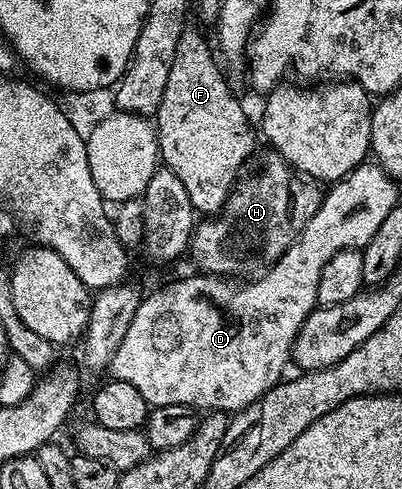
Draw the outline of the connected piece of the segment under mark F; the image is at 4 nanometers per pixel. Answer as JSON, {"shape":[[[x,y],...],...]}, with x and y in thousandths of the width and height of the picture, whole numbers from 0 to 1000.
{"shape":[[[460,57],[443,74],[443,106],[433,106],[433,131],[423,131],[423,164],[413,164],[413,188],[403,188],[403,213],[393,213],[383,235],[396,321],[405,337],[443,368],[453,368],[453,384],[463,384],[463,401],[473,401],[480,431],[498,442],[537,442],[557,427],[592,366],[607,329],[627,315],[642,290],[642,274],[617,252],[617,233],[607,217],[577,194],[547,135],[537,129],[540,112],[517,96],[507,70],[498,61]]]}

